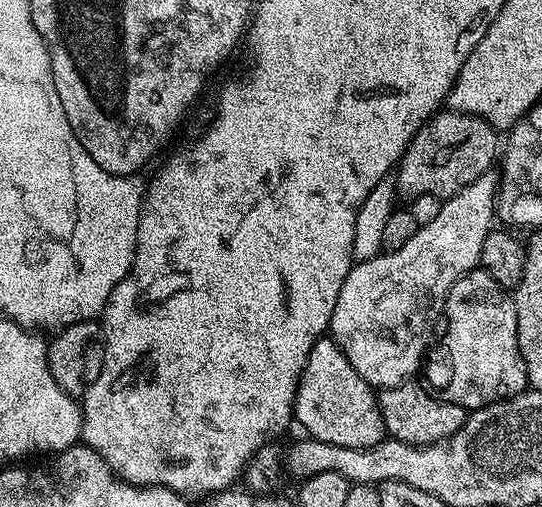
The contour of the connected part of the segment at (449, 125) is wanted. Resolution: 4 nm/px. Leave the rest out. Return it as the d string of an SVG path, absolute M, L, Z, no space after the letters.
M439 111L410 141L396 166L396 189L406 199L432 195L445 199L456 195L480 175L491 172L500 153L500 133L482 117L471 113Z

